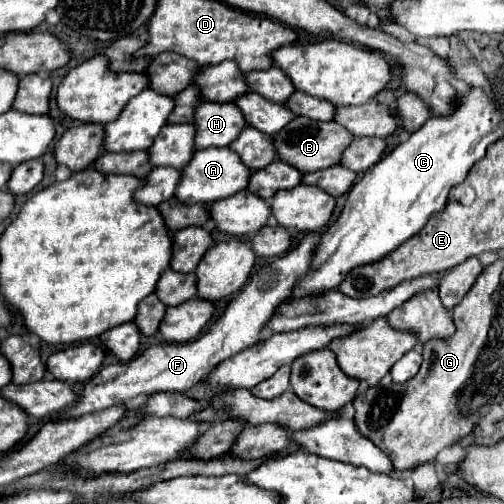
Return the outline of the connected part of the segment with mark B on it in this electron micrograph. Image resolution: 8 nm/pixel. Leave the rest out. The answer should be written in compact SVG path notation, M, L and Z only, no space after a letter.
M294 118L272 138L274 138L272 144L274 144L278 160L298 168L300 172L316 172L316 170L338 164L342 150L346 148L346 144L352 142L354 136L350 136L350 132L346 132L342 126L338 126L334 122L316 122L310 118Z

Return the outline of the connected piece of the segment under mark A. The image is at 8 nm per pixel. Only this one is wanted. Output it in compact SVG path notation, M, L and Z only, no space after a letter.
M206 148L194 152L192 160L182 168L180 182L176 184L174 198L182 204L210 204L214 200L228 198L246 188L250 176L250 168L246 168L238 154L228 148Z

